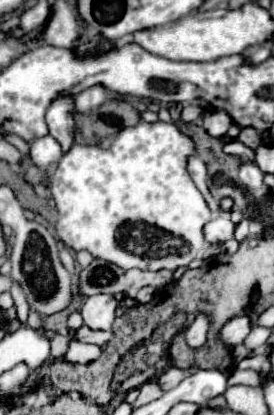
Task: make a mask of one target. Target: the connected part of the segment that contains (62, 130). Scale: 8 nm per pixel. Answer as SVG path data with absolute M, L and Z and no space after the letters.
M58 97L46 113L46 123L48 123L50 135L62 145L62 151L68 151L74 143L74 107L72 107L72 101L68 101L66 97Z

